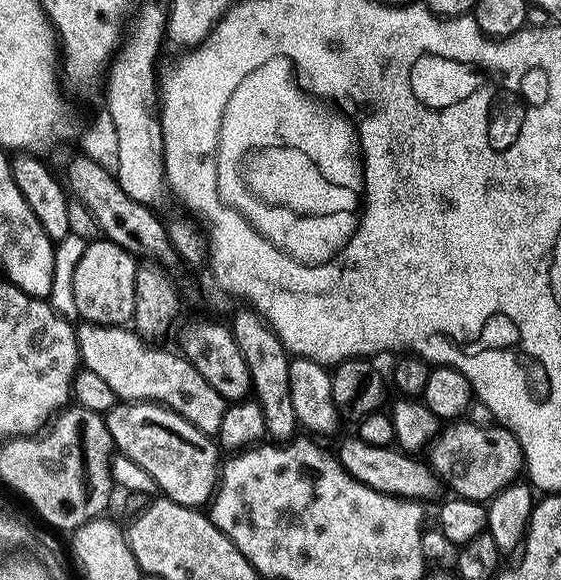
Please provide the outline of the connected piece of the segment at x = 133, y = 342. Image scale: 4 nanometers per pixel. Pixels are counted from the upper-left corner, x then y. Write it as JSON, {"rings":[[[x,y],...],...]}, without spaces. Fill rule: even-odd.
{"rings":[[[83,322],[77,328],[78,354],[85,370],[100,377],[119,400],[135,403],[160,403],[174,411],[184,421],[196,425],[206,435],[217,436],[228,401],[200,377],[200,373],[185,355],[161,351],[161,346],[151,345],[137,331],[126,325],[105,327],[99,323]]]}

